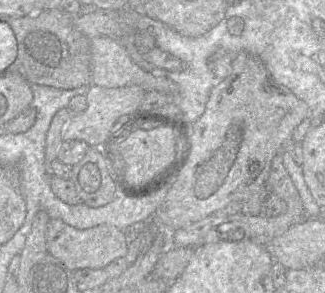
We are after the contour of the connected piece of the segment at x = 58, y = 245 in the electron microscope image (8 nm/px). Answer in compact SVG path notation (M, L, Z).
M50 219L46 232L47 252L60 260L70 271L104 269L117 258L125 257L129 246L128 235L112 225L98 225L79 230L60 219Z

